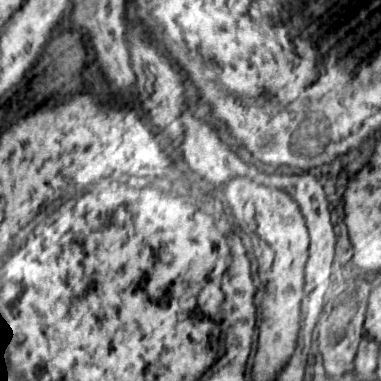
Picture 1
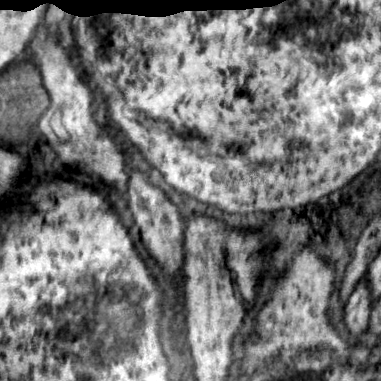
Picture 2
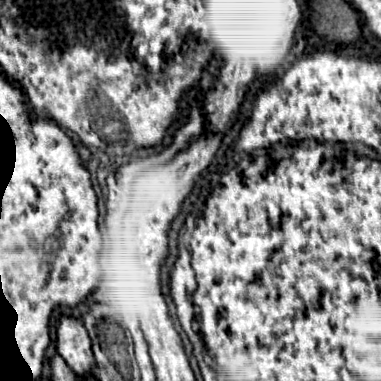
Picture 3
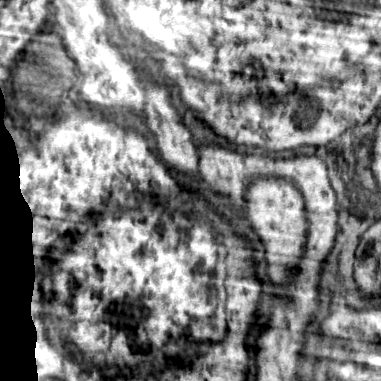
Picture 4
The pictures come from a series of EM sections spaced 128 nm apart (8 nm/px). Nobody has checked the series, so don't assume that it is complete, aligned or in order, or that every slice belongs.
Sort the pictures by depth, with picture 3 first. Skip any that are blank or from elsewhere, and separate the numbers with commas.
3, 1, 4, 2

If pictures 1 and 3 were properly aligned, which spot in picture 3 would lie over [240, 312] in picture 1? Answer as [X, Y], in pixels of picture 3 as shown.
[205, 307]

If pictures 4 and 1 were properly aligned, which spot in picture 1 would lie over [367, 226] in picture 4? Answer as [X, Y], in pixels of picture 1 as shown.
[352, 266]

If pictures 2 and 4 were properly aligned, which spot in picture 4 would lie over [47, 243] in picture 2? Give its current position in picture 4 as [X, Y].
[83, 215]

